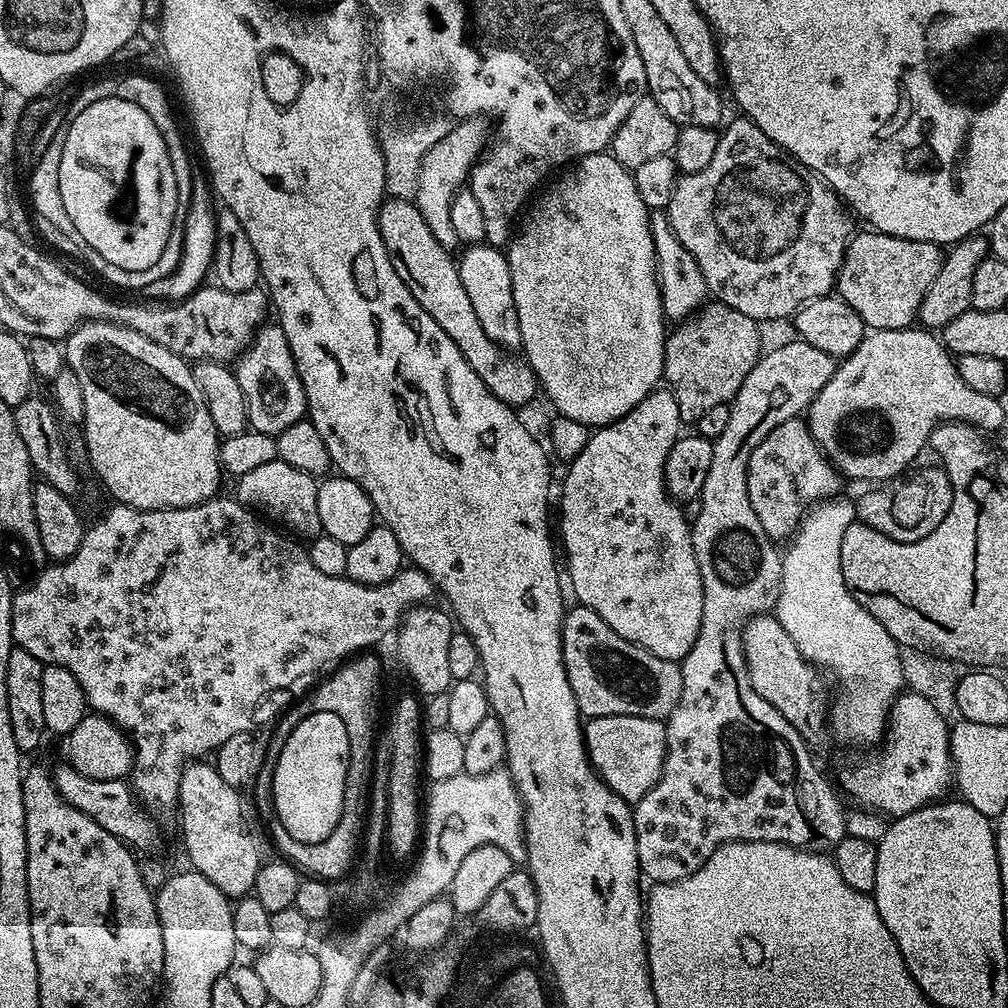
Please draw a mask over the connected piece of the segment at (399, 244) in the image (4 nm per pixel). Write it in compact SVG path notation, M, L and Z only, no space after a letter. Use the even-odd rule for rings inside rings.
M385 199L378 214L380 237L390 253L390 262L394 262L394 270L402 282L406 282L406 290L418 298L418 306L450 334L454 346L462 350L462 358L470 362L470 370L482 378L484 385L489 388L503 404L521 406L528 404L538 396L538 381L527 360L507 360L507 355L490 338L486 338L486 330L482 330L482 322L478 322L478 314L474 314L474 305L466 295L466 286L462 286L460 269L449 249L443 248L430 234L430 226L426 226L426 218L416 209L411 199Z

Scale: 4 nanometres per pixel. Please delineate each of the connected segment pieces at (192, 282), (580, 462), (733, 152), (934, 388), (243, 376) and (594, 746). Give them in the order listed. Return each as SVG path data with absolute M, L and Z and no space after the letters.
M193 163L191 170L191 202L190 209L187 211L186 226L183 230L181 260L171 275L143 288L143 295L154 299L151 301L159 301L156 300L158 298L172 302L187 299L203 285L205 281L203 279L207 272L209 275L216 254L216 212L214 207L212 208L210 198L212 199L212 192L205 167L201 163Z
M664 386L657 387L656 391L650 393L646 398L642 398L642 402L638 402L638 406L634 406L634 410L630 410L630 414L618 418L613 424L607 424L604 428L595 429L589 435L582 454L578 454L567 465L568 473L565 474L564 485L560 488L560 532L558 528L559 539L560 536L564 539L562 556L563 559L564 556L568 559L566 580L567 583L568 580L572 583L572 592L580 599L577 601L583 607L594 610L594 614L598 614L598 618L602 618L602 622L606 622L606 626L610 626L610 630L614 630L614 634L622 634L622 638L626 638L626 642L634 642L638 646L650 650L650 654L654 654L658 658L677 662L683 661L684 656L690 654L690 646L694 646L694 642L698 638L698 630L702 626L702 610L704 609L702 574L698 566L698 558L694 554L690 520L689 517L684 517L684 512L680 509L683 507L669 496L668 487L664 484L666 454L670 454L670 450L681 432L682 421L678 414L678 402L672 391Z
M747 118L729 119L706 170L681 175L666 209L682 246L698 262L709 293L757 322L795 317L803 304L829 295L854 235L854 216L840 195L816 172L778 146Z
M920 326L898 330L872 330L864 341L836 365L836 373L822 386L822 390L806 409L806 423L812 437L818 442L825 456L832 461L841 477L852 480L883 482L895 480L913 467L916 455L926 448L928 439L938 425L945 422L970 424L973 428L987 430L1004 424L1001 401L990 394L978 394L958 374L951 352L936 340L931 331Z
M268 322L261 327L248 349L235 361L234 371L238 386L242 386L242 394L246 394L248 428L251 431L275 437L286 430L286 426L294 426L294 422L305 419L308 410L306 394L290 354L290 342L286 342L286 334L279 323Z
M626 714L593 716L584 724L584 745L588 748L592 767L606 782L606 786L610 786L614 794L618 794L623 800L635 802L642 799L660 781L668 753L668 730L664 720L654 718L638 718Z

